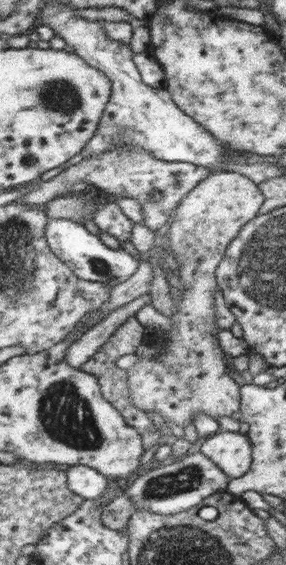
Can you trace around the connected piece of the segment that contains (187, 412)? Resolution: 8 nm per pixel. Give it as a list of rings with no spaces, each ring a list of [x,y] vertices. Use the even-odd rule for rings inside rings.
[[[219,170],[201,180],[175,208],[165,234],[166,251],[171,249],[175,253],[176,276],[183,291],[174,303],[176,314],[168,317],[170,328],[163,333],[148,329],[146,333],[145,342],[158,349],[158,356],[137,355],[133,365],[126,369],[132,405],[145,413],[161,415],[165,424],[175,424],[183,429],[196,413],[215,420],[230,417],[240,409],[239,385],[227,375],[227,363],[215,337],[215,273],[227,244],[242,225],[257,216],[262,203],[263,196],[256,182],[236,172]]]

